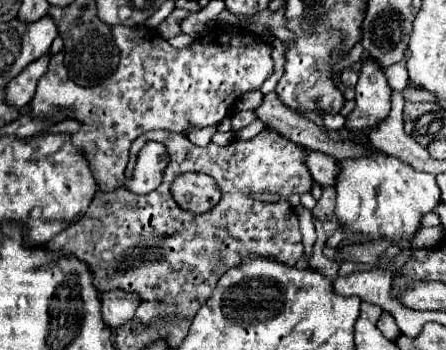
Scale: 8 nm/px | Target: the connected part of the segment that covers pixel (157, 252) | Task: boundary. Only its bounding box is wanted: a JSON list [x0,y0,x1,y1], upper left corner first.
[45,128,313,326]

